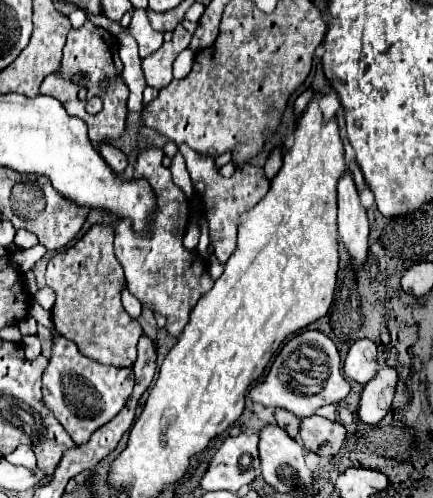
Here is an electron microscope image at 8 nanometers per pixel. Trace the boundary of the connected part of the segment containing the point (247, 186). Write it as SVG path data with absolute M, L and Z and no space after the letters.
M178 145L178 151L184 155L186 159L186 167L188 167L188 173L192 177L192 183L194 183L194 191L200 195L202 203L204 203L204 219L208 221L208 231L210 231L210 241L214 245L214 255L216 259L224 265L228 261L228 257L232 255L234 251L234 245L236 245L236 227L238 227L238 221L240 221L240 215L252 207L254 203L258 203L270 189L270 181L268 177L264 175L264 169L262 167L256 167L256 165L244 165L240 169L236 169L236 173L230 177L230 179L224 179L214 163L214 157L208 157L208 155L202 155L194 149L190 149L188 145Z

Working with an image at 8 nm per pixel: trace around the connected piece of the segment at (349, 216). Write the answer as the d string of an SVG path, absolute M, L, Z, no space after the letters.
M346 171L338 181L338 235L342 237L348 253L364 263L368 253L368 219L360 205L360 197L352 175Z

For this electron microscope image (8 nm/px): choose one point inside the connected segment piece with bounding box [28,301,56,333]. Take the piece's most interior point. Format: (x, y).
(35, 310)

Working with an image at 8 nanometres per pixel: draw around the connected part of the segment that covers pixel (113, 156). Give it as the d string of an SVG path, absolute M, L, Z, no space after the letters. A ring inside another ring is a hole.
M100 145L98 151L100 151L100 155L104 157L104 161L108 163L108 167L112 167L112 171L122 173L122 171L126 169L128 161L126 161L126 155L124 155L120 149L116 149L116 147L112 147L112 145Z

